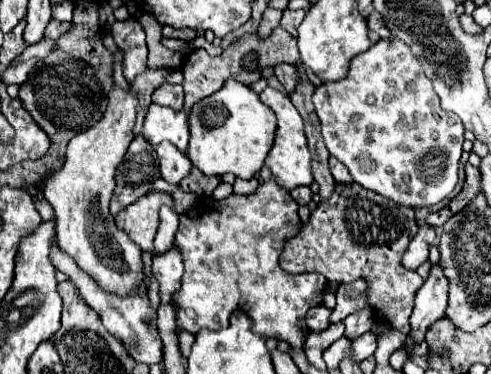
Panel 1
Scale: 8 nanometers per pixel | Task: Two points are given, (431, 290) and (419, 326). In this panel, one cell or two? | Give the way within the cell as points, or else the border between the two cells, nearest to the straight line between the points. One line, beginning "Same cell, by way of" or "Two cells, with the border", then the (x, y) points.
Same cell, by way of (425, 308)

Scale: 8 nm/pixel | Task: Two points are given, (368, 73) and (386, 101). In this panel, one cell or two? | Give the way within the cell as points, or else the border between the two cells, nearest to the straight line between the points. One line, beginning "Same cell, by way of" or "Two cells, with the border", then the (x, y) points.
Same cell, by way of (383, 103)

